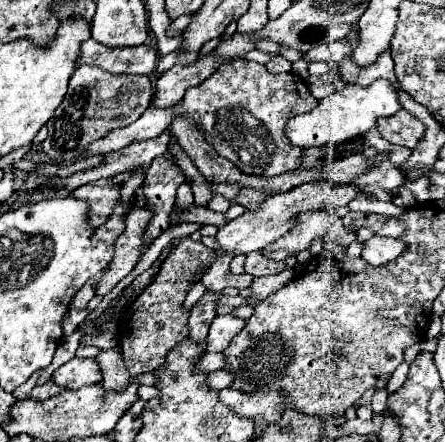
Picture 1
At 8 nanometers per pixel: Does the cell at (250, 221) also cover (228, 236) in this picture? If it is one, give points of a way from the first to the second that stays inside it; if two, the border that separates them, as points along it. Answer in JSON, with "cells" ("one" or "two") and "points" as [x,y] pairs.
{"cells":"one","points":[[242,235]]}

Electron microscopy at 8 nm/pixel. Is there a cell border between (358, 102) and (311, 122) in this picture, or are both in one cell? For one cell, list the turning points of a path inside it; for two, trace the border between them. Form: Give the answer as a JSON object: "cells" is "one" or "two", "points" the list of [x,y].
{"cells":"one","points":[[351,108]]}

